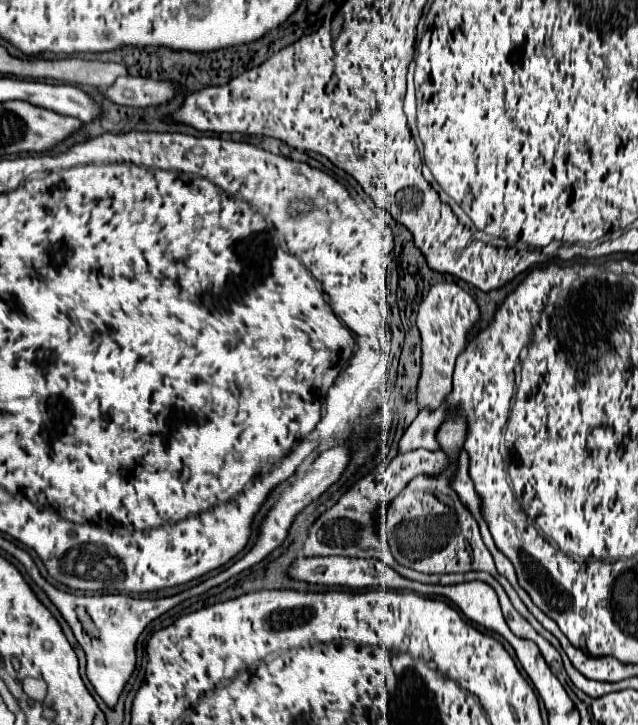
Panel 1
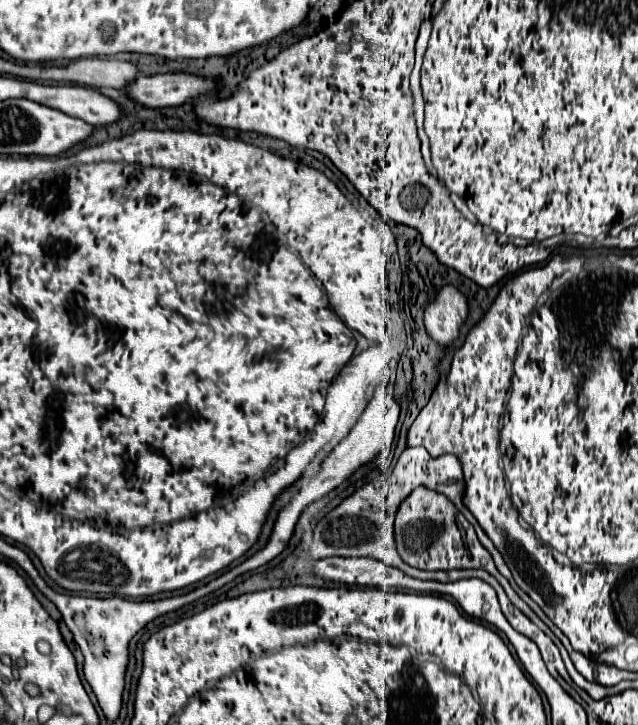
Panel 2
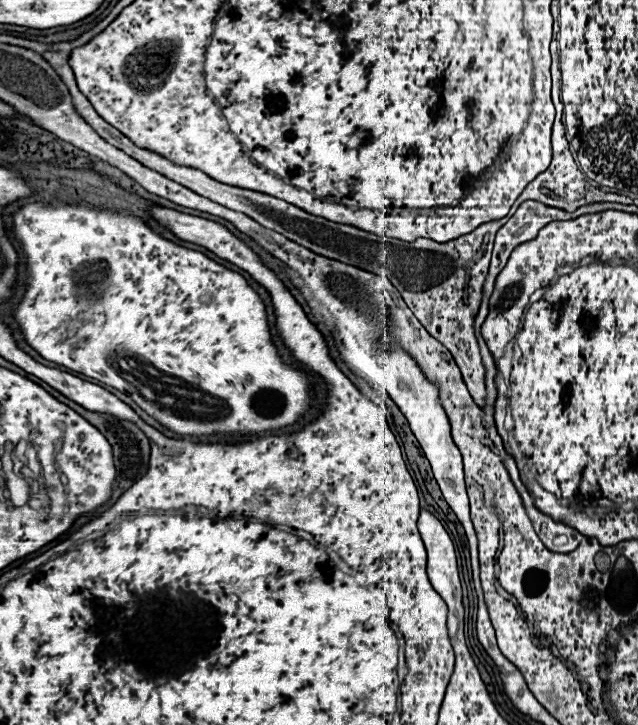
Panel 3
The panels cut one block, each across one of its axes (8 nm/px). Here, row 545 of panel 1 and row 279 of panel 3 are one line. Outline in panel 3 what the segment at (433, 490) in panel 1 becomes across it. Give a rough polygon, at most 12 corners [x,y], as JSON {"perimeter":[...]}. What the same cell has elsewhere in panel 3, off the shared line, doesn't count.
{"perimeter":[[56,72],[98,136],[320,256],[388,278],[484,406],[472,322],[504,218],[436,244],[312,216],[138,148]]}

